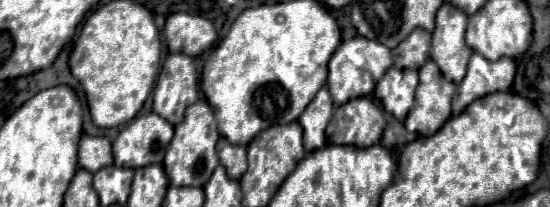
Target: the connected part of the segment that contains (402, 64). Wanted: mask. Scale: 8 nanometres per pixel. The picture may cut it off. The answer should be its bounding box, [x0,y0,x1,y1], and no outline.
[393,28,431,68]

